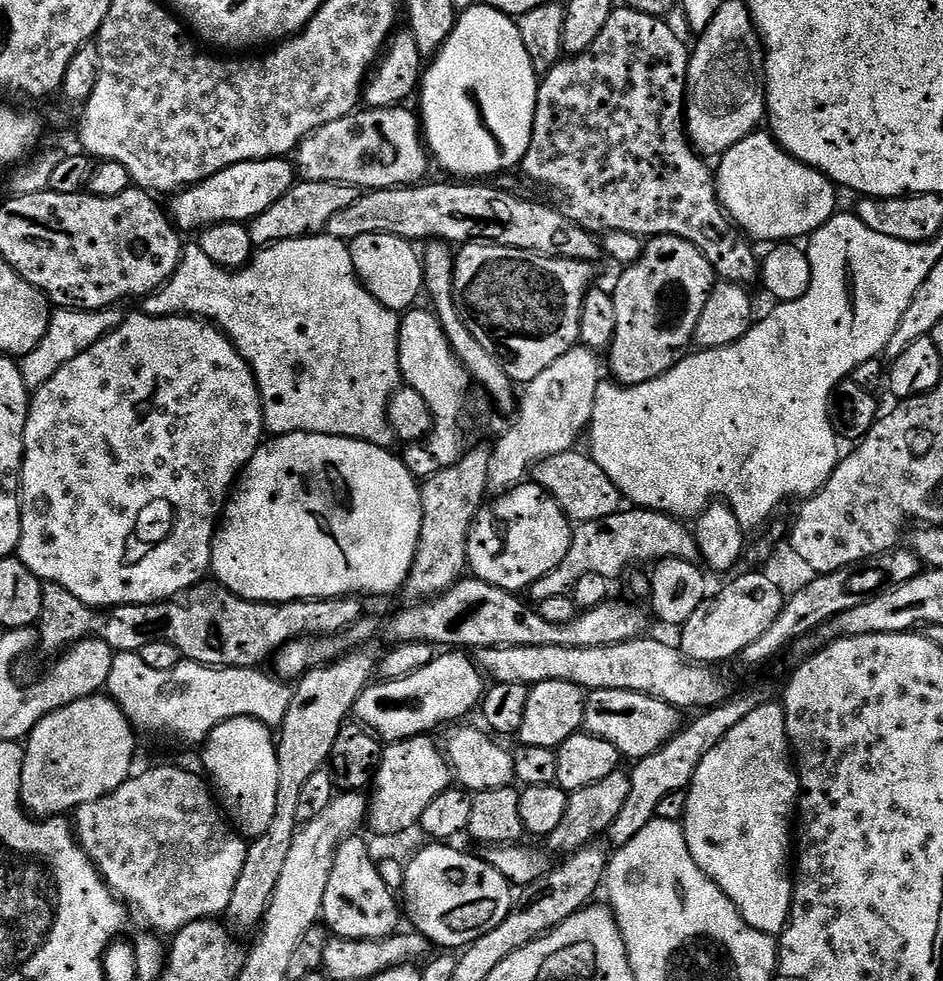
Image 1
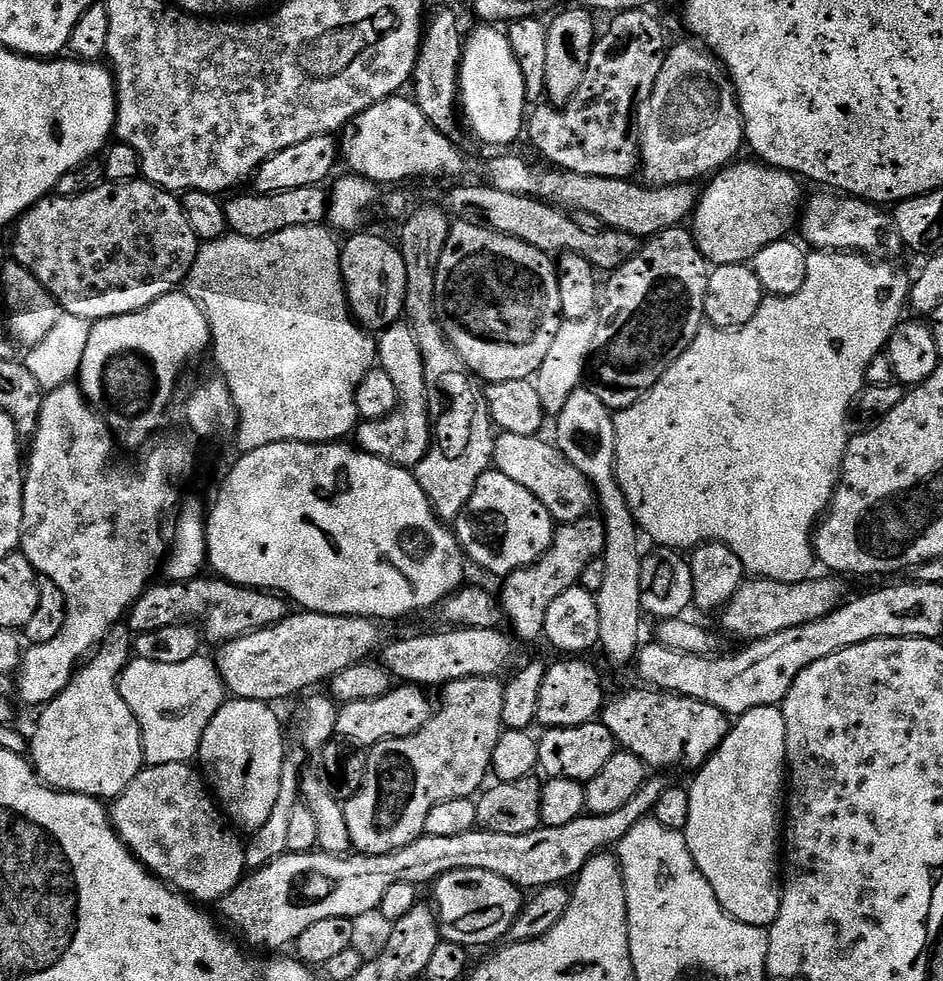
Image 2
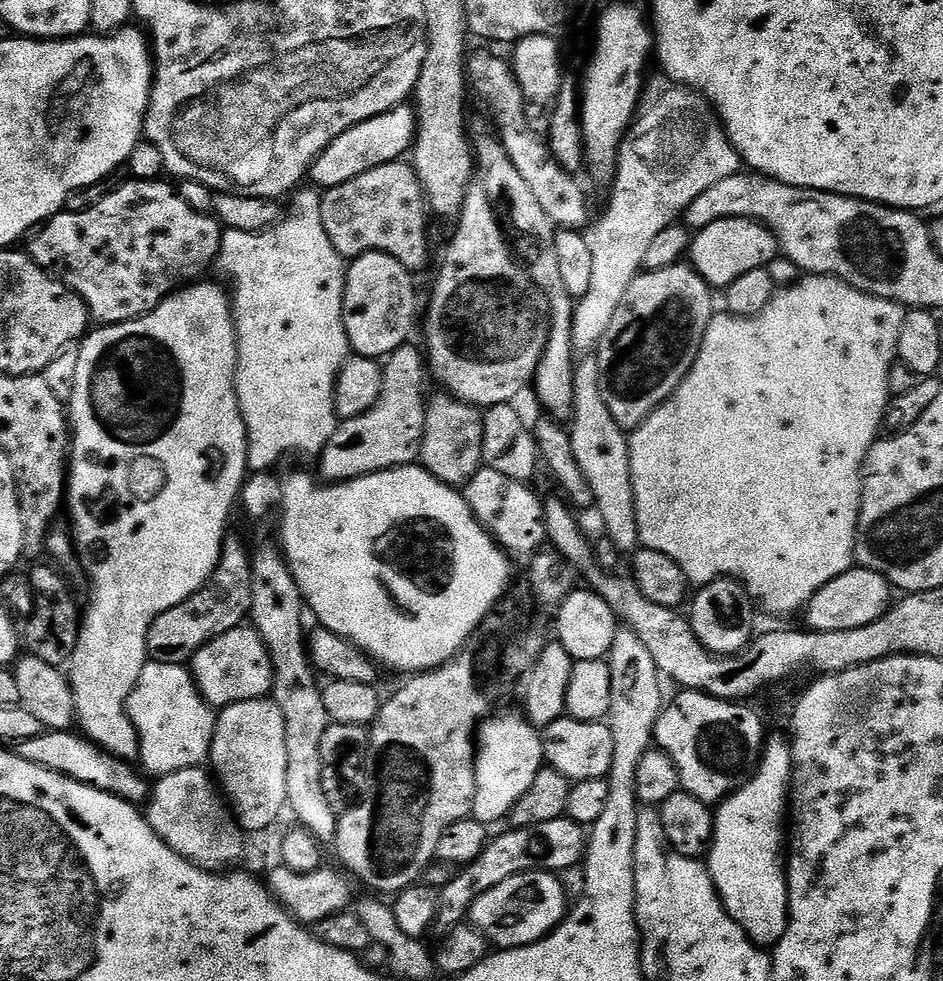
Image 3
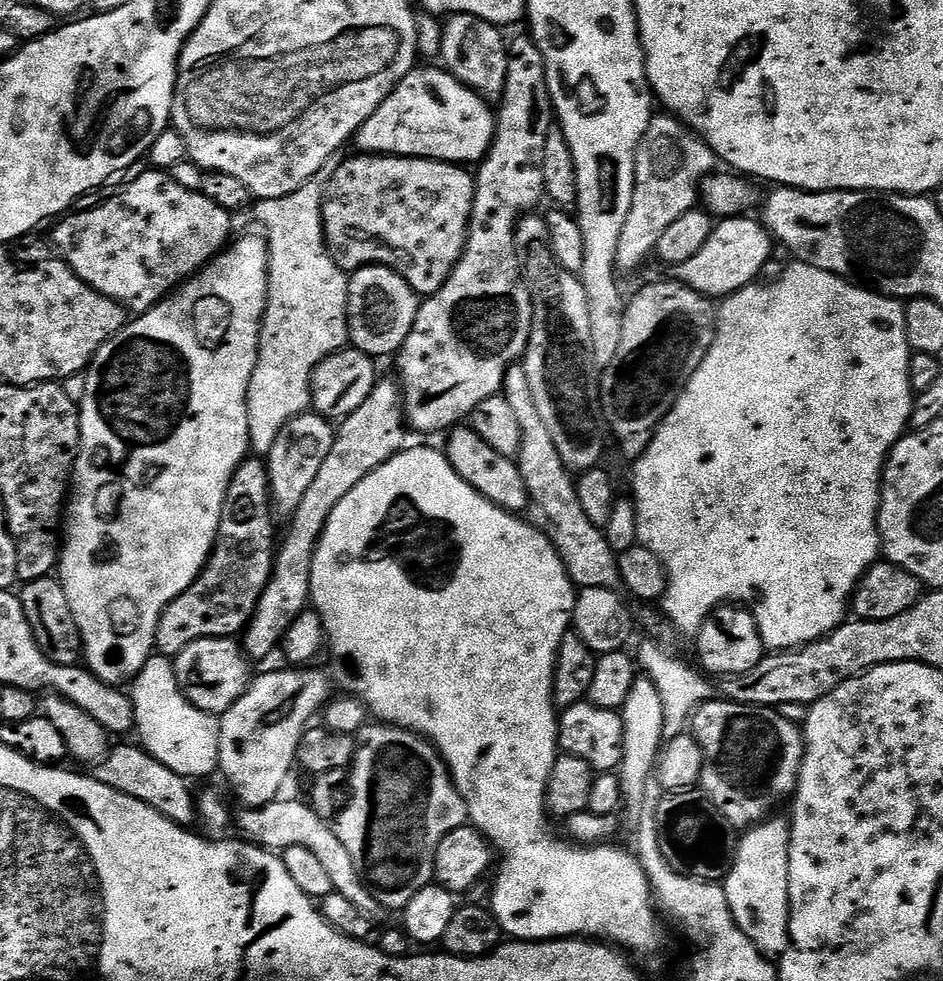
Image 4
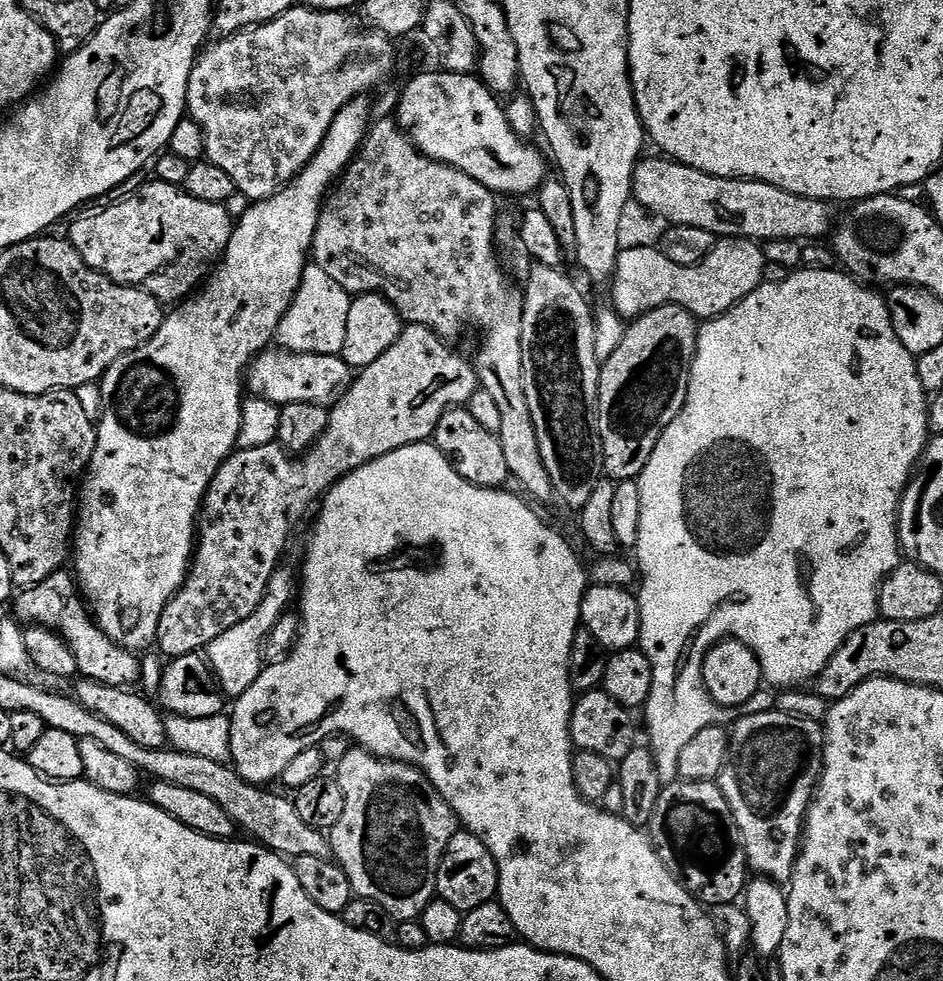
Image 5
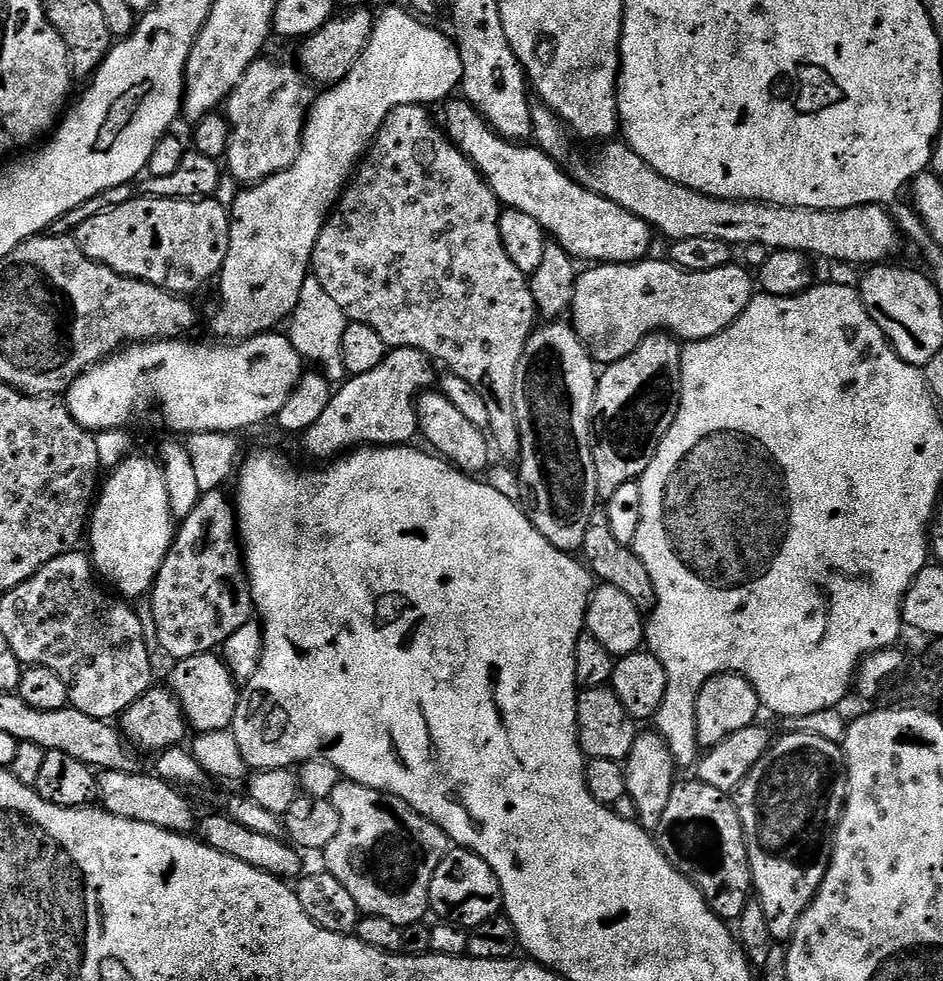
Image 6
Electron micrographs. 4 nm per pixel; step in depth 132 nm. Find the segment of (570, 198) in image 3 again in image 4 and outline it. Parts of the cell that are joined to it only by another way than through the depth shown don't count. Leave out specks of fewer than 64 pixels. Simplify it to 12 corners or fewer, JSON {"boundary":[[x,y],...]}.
{"boundary":[[474,14],[448,16],[446,71],[487,100],[503,97],[509,41]]}

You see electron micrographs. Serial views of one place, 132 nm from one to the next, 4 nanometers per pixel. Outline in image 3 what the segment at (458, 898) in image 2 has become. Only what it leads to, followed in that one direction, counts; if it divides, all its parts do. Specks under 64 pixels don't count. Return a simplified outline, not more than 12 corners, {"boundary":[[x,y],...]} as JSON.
{"boundary":[[518,873],[477,898],[471,923],[501,949],[542,940],[570,899],[559,875]]}

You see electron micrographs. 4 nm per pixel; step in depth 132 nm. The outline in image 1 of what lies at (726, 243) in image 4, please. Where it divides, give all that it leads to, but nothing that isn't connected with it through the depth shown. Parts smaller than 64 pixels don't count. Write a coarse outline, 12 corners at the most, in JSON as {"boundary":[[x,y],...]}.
{"boundary":[[771,131],[730,146],[716,199],[753,241],[837,215],[837,185]]}

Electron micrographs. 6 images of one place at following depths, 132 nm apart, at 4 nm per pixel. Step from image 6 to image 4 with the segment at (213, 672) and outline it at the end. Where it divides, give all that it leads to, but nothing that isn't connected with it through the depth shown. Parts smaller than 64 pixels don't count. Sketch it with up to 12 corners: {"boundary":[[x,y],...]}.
{"boundary":[[377,379],[279,543],[242,636],[277,651],[312,599],[312,563],[334,506],[405,451],[404,393]]}

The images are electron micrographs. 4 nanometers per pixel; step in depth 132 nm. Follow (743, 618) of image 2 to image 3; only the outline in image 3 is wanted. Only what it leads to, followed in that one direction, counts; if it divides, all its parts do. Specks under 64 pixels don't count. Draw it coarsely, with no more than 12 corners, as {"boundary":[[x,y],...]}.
{"boundary":[[854,566],[802,613],[813,632],[858,630],[893,604],[890,581]]}

